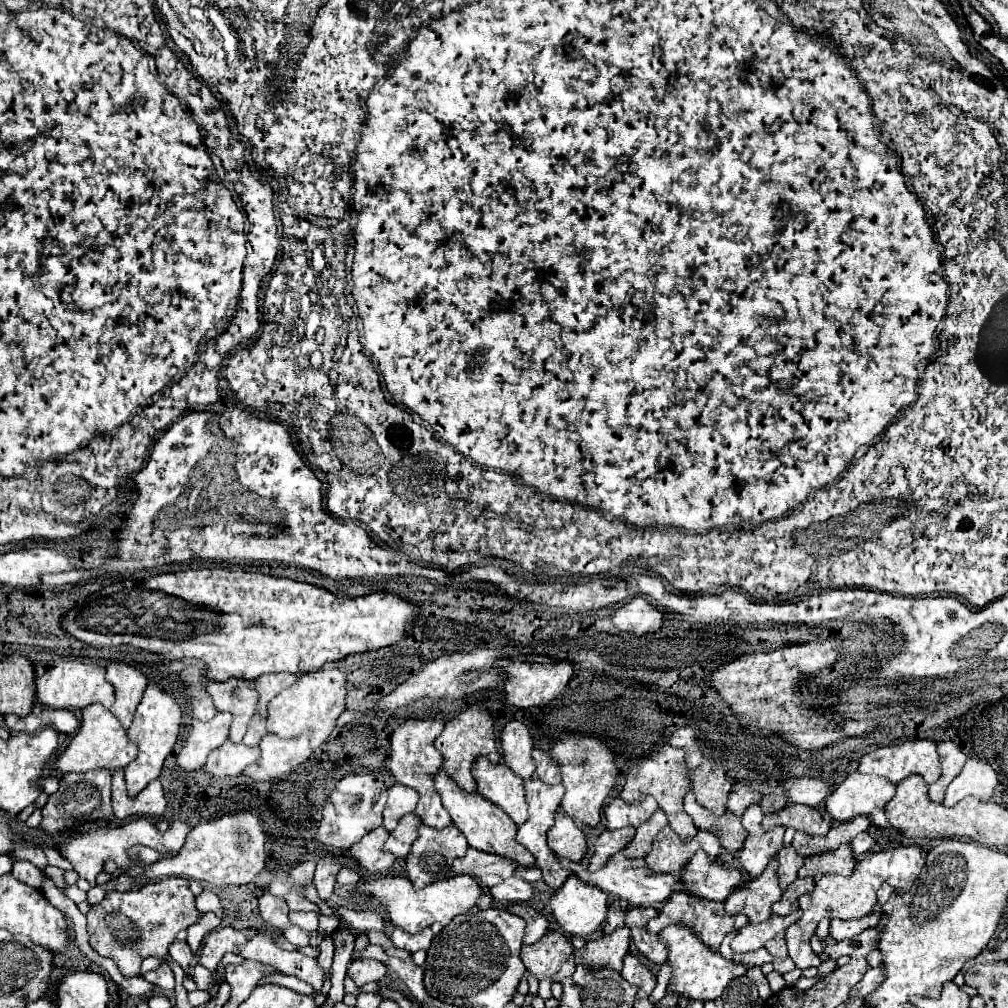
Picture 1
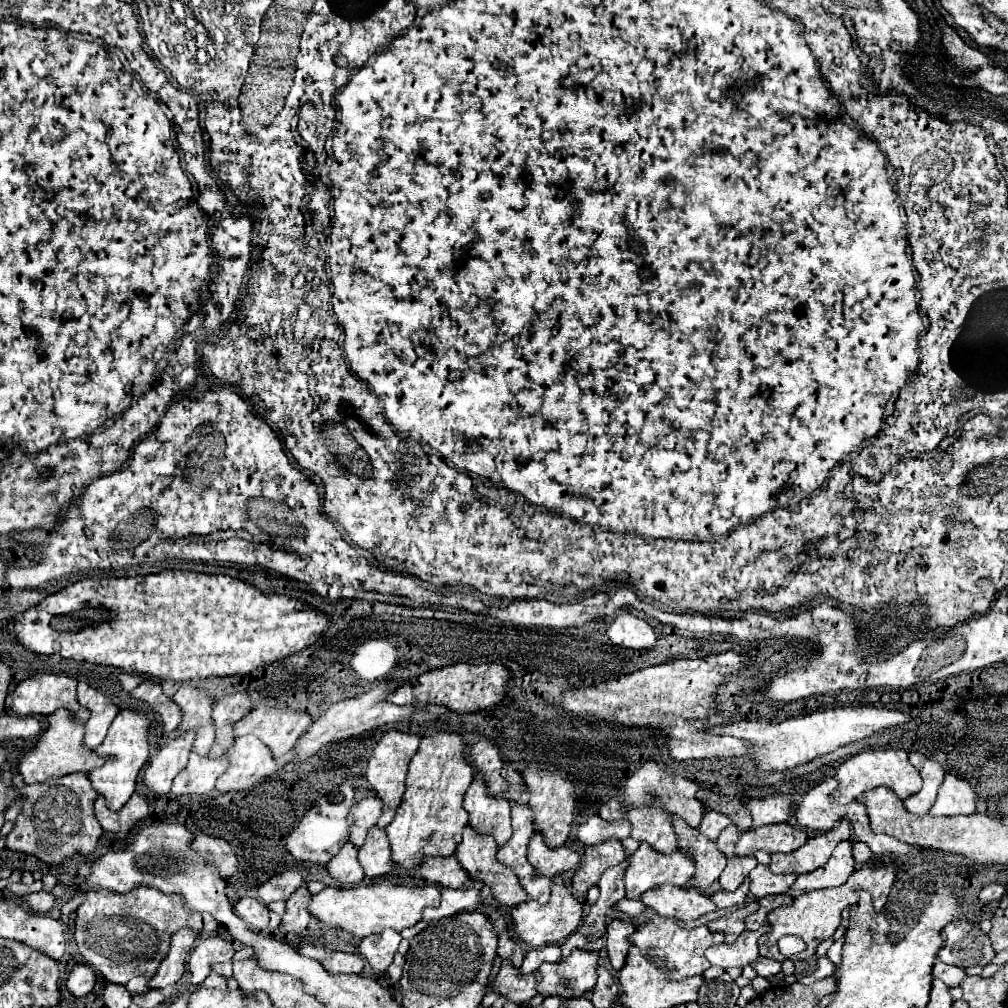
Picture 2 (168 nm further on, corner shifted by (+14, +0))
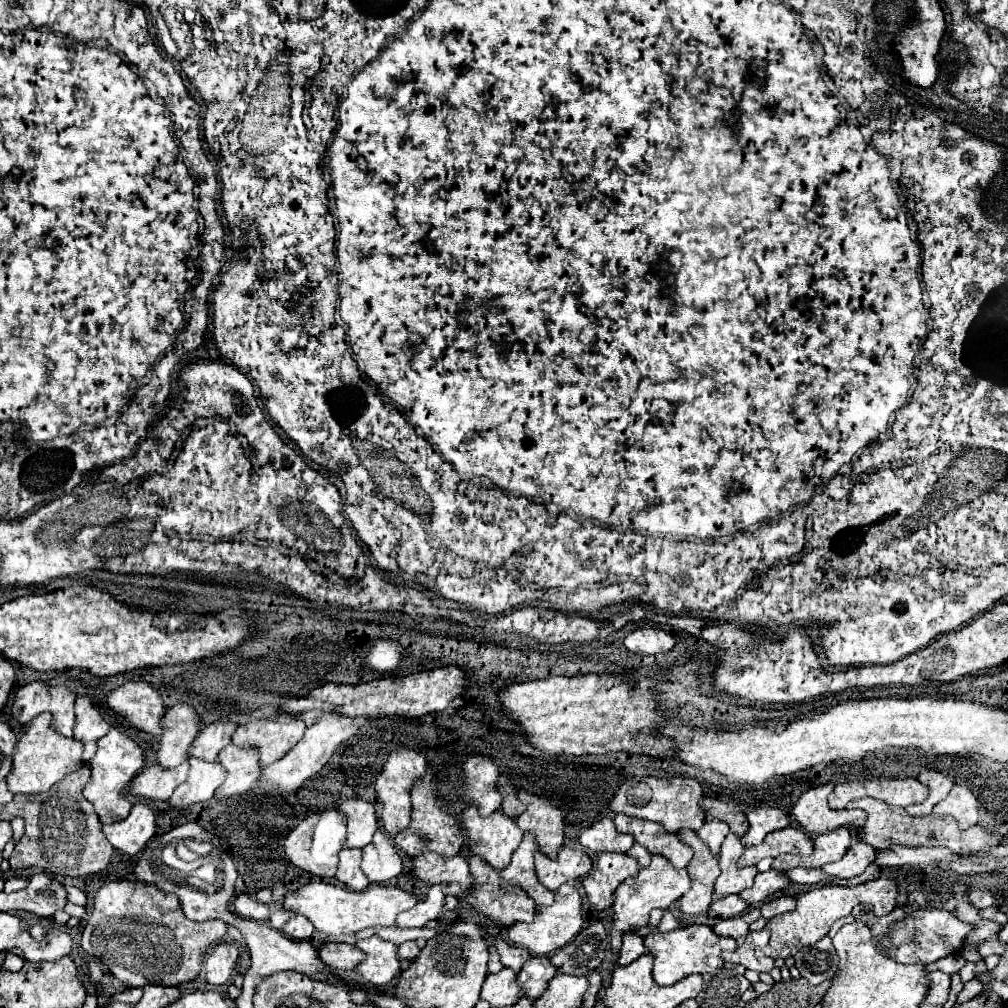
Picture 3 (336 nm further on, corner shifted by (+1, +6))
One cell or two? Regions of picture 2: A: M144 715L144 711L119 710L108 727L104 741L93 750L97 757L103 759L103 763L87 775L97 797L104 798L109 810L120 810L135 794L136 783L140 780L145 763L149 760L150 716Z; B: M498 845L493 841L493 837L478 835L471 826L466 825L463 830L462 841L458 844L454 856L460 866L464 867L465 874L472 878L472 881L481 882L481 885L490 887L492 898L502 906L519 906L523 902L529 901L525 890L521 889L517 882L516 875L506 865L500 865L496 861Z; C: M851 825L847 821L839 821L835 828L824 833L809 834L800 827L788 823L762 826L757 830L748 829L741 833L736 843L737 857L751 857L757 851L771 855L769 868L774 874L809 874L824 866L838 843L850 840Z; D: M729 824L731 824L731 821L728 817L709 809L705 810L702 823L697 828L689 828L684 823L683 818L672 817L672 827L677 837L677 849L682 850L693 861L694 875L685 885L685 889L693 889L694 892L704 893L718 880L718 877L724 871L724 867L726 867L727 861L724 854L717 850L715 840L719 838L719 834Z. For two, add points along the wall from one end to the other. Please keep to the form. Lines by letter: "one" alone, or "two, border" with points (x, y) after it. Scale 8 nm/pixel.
A: one
B: one
C: two, border (810, 834), (806, 841), (797, 849), (788, 853), (774, 852), (770, 854)
D: two, border (697, 828), (698, 832), (709, 840), (714, 841)

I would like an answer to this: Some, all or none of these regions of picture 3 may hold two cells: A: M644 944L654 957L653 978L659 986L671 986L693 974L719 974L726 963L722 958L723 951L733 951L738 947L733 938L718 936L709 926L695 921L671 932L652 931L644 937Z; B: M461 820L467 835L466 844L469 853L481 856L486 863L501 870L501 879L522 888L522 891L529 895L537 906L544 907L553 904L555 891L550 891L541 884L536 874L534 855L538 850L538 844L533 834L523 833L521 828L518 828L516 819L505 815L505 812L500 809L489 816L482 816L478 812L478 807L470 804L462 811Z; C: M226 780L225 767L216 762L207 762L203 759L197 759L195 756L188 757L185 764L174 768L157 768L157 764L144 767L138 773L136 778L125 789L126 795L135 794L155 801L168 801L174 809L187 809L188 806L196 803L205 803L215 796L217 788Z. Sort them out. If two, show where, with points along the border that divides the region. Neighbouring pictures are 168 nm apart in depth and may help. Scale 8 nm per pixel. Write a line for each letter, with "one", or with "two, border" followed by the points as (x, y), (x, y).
A: one
B: two, border (524, 833), (518, 846), (512, 852), (509, 862), (500, 869)
C: two, border (186, 762), (189, 767), (186, 778), (172, 792), (168, 800)

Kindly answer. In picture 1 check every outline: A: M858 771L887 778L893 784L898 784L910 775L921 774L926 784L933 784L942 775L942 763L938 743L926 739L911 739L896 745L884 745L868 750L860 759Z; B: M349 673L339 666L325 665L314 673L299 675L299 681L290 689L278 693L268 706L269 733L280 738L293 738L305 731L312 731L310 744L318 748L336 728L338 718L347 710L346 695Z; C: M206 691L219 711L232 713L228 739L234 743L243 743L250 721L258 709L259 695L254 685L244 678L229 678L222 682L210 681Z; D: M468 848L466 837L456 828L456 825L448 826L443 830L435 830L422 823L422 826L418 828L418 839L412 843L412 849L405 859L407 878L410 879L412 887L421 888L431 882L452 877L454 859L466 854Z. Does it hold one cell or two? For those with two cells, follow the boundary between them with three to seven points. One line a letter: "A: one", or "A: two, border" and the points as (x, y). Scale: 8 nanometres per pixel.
A: one
B: one
C: one
D: one

